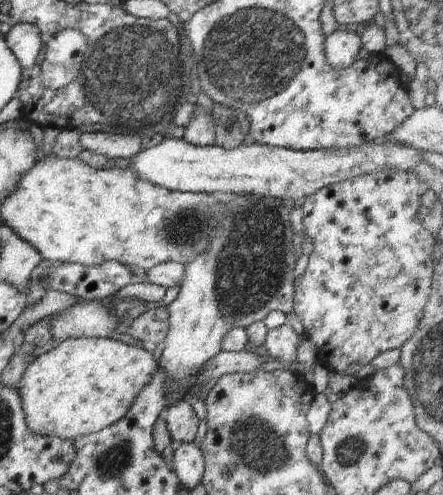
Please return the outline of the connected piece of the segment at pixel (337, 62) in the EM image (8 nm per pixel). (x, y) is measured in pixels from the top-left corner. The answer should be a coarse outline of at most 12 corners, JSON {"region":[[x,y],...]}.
{"region":[[336,27],[324,54],[335,69],[348,68],[363,48],[359,30]]}

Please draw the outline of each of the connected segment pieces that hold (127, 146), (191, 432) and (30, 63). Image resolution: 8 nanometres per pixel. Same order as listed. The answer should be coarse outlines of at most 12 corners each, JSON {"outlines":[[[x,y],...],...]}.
{"outlines":[[[110,132],[83,133],[84,150],[108,159],[132,158],[141,138]],[[192,398],[163,414],[175,445],[193,443],[198,431]],[[16,23],[5,36],[22,68],[42,50],[36,25]]]}

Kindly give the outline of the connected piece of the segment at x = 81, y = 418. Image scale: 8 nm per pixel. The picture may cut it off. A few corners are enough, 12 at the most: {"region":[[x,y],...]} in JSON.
{"region":[[76,338],[18,384],[26,426],[73,442],[128,412],[151,348]]}

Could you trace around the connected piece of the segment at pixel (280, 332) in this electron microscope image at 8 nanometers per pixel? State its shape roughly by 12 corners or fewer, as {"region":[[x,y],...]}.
{"region":[[286,323],[269,329],[262,346],[282,366],[297,361],[302,339]]}

